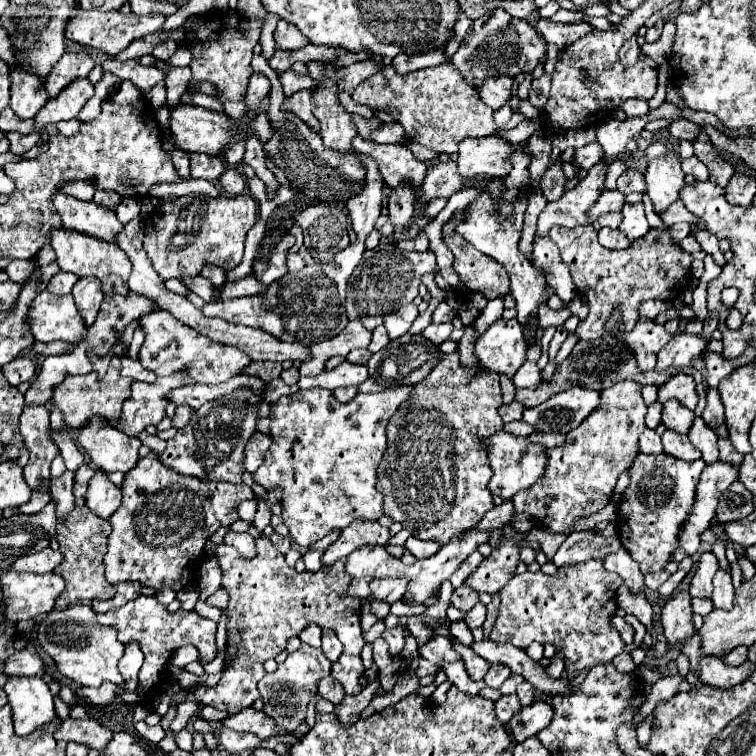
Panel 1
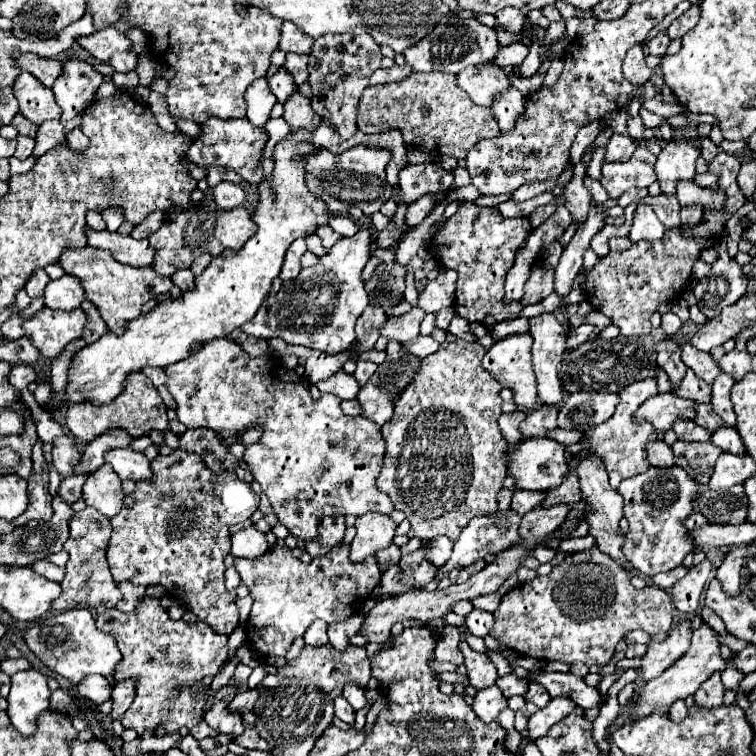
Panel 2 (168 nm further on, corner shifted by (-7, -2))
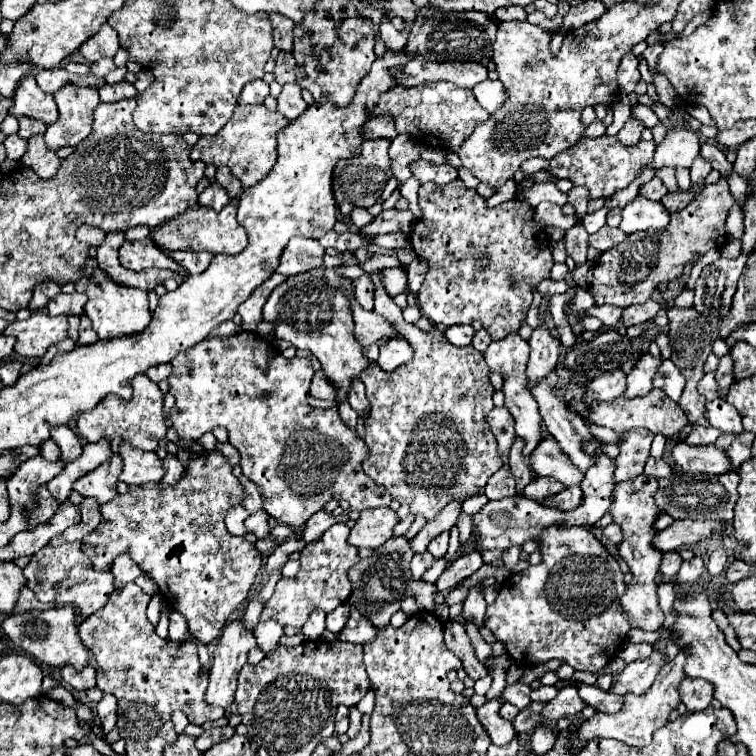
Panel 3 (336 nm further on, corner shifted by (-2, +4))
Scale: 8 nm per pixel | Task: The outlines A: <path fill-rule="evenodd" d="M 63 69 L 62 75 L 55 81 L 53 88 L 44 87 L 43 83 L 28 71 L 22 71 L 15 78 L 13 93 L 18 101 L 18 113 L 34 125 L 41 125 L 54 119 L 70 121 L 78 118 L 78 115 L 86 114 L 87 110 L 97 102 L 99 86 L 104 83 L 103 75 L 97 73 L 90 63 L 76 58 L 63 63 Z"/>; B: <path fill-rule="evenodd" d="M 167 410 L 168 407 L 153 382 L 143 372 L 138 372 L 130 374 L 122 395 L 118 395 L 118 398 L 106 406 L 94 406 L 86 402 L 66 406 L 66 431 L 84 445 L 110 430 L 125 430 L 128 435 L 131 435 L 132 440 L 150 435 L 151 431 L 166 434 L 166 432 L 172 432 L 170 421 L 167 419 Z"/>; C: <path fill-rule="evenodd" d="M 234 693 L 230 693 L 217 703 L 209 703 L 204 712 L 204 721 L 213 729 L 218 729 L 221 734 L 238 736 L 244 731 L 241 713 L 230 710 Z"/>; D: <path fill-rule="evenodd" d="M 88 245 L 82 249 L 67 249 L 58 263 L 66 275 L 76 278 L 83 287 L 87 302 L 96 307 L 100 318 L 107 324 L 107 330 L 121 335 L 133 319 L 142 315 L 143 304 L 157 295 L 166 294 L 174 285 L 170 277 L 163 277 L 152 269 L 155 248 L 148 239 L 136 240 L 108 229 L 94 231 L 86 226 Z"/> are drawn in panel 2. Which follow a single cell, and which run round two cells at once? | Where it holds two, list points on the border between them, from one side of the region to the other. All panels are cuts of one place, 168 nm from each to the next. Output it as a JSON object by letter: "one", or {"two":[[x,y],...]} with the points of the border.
{"A":{"two":[[52,88],[54,99],[61,110],[60,118]]},"B":"one","C":"one","D":{"two":[[88,245],[106,250],[118,262],[133,266],[151,267]]}}

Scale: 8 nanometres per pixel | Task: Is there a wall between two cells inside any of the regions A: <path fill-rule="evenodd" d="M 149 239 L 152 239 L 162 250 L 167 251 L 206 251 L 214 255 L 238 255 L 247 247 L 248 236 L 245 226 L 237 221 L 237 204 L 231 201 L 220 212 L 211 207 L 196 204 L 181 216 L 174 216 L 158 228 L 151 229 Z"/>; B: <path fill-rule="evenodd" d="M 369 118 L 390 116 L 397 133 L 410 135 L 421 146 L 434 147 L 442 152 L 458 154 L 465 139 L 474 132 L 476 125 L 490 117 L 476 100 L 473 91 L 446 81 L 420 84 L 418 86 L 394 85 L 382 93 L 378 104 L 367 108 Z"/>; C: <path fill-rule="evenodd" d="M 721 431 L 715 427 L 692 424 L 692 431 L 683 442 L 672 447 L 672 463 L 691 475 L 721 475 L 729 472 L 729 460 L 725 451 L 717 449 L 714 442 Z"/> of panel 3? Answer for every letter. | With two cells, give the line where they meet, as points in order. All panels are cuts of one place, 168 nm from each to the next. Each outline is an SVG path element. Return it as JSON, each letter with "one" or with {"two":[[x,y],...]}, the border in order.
{"A":"one","B":"one","C":{"two":[[683,441],[693,445],[712,444]]}}

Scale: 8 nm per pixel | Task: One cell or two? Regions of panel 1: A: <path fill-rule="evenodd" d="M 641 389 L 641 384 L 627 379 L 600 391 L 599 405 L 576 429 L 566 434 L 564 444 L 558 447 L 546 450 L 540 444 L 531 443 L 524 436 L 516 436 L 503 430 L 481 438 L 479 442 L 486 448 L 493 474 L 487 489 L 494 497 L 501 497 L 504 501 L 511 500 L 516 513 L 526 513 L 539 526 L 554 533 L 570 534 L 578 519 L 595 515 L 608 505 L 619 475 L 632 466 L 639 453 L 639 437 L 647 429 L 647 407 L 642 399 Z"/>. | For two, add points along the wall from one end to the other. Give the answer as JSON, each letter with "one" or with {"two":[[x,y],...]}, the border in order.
{"A":{"two":[[547,450],[544,453],[543,472],[532,484],[518,491],[510,499]]}}

